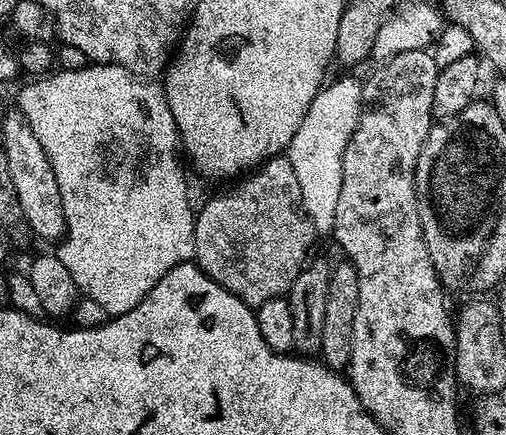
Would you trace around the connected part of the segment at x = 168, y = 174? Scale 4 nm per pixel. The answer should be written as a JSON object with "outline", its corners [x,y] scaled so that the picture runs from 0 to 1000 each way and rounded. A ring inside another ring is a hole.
{"outline":[[[186,147],[160,161],[107,163],[95,175],[85,175],[57,189],[57,195],[34,221],[32,246],[42,264],[49,269],[69,317],[77,322],[79,336],[101,372],[109,395],[109,411],[117,428],[117,448],[123,455],[123,487],[128,503],[128,536],[121,543],[109,570],[109,586],[125,611],[132,611],[140,639],[148,639],[148,657],[158,678],[166,685],[154,687],[148,701],[148,720],[156,733],[158,752],[186,754],[206,745],[217,729],[235,722],[251,722],[338,621],[356,607],[375,605],[383,595],[381,577],[385,556],[381,554],[381,508],[385,503],[383,471],[374,471],[374,432],[366,425],[366,395],[358,389],[360,361],[354,356],[354,315],[350,310],[350,283],[338,262],[338,244],[330,244],[324,200],[316,191],[304,189],[294,179],[267,175],[263,168],[237,156],[233,147]]]}

